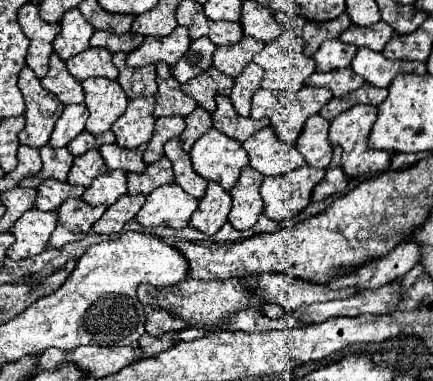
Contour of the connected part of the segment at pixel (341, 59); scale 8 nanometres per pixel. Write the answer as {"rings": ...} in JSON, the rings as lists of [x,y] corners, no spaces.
{"rings":[[[326,39],[322,47],[316,51],[314,61],[316,61],[316,71],[332,71],[332,69],[342,69],[348,67],[356,55],[358,47],[350,43],[342,43],[340,39]]]}

